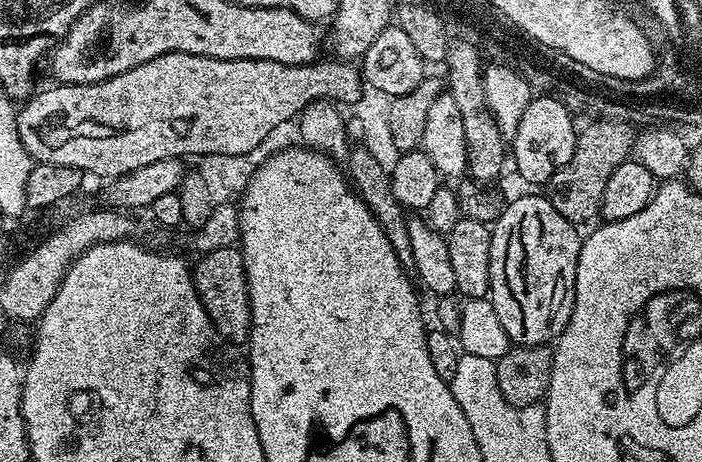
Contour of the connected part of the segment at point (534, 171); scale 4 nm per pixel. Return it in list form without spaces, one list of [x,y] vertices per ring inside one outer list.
[[[537,95],[526,106],[526,110],[522,114],[522,122],[518,122],[518,130],[510,138],[511,163],[516,163],[517,174],[526,183],[547,185],[552,175],[558,170],[562,170],[562,166],[566,166],[566,162],[570,162],[570,158],[574,158],[577,135],[577,121],[572,113],[566,110],[566,106],[562,106],[562,102],[554,102],[554,98],[549,96]]]

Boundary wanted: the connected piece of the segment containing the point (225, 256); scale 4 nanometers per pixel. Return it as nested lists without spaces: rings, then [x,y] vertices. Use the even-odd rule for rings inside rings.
[[[239,247],[219,248],[205,252],[192,268],[192,285],[210,318],[210,322],[225,340],[237,346],[247,345],[248,331],[252,325],[252,307],[248,297],[248,283],[244,269],[244,255]]]

